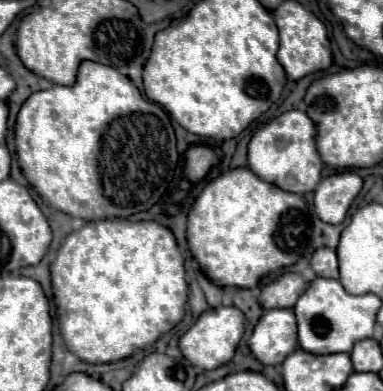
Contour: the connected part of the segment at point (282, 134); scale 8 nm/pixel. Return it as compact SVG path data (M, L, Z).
M286 111L280 117L272 119L268 125L258 129L248 143L248 167L266 183L282 187L290 193L310 193L320 181L322 159L314 143L314 123L304 111Z

